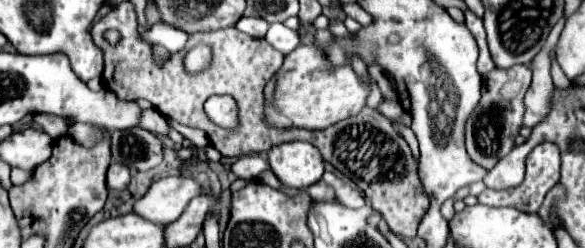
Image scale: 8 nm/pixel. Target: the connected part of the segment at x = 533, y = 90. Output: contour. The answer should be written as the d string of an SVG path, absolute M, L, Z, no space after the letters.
M562 17L550 30L548 39L544 44L544 49L536 55L532 61L534 65L534 79L532 85L526 93L526 115L524 115L524 125L526 127L536 127L540 121L544 121L552 109L552 95L554 95L554 83L550 77L550 57L549 54L558 42L559 36L564 28L566 19Z

